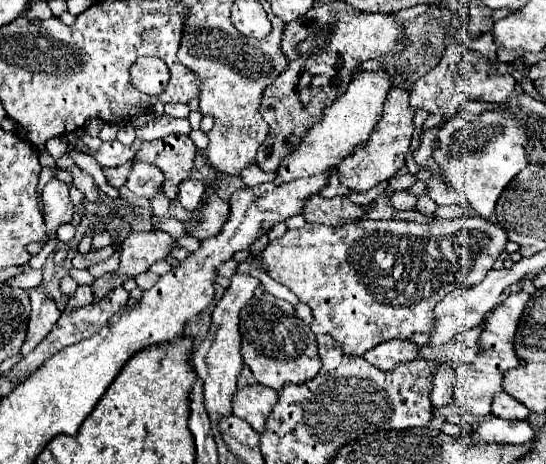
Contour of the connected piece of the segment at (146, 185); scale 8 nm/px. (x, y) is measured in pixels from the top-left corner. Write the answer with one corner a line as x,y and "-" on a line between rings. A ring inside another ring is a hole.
136,162
130,176
128,176
128,182
126,186
138,194
138,196
146,196
146,198
152,198
160,192
162,188
162,182
164,182
164,174
160,172
160,168
152,166
152,164
144,164
144,162

